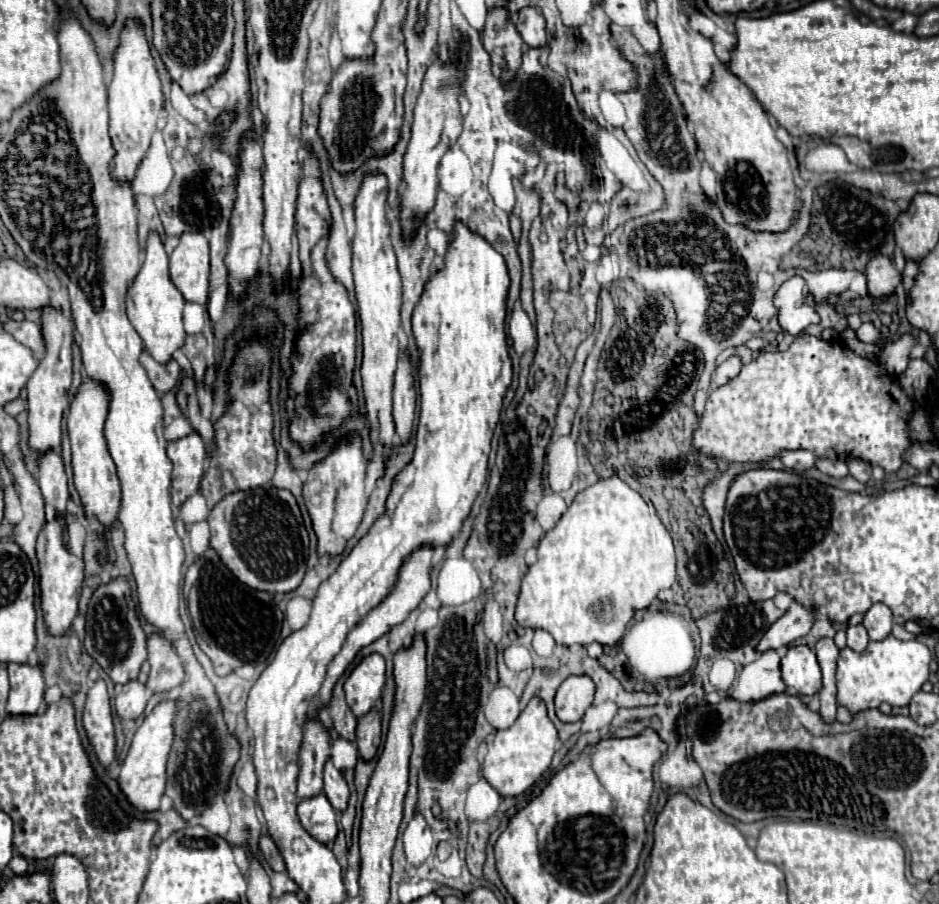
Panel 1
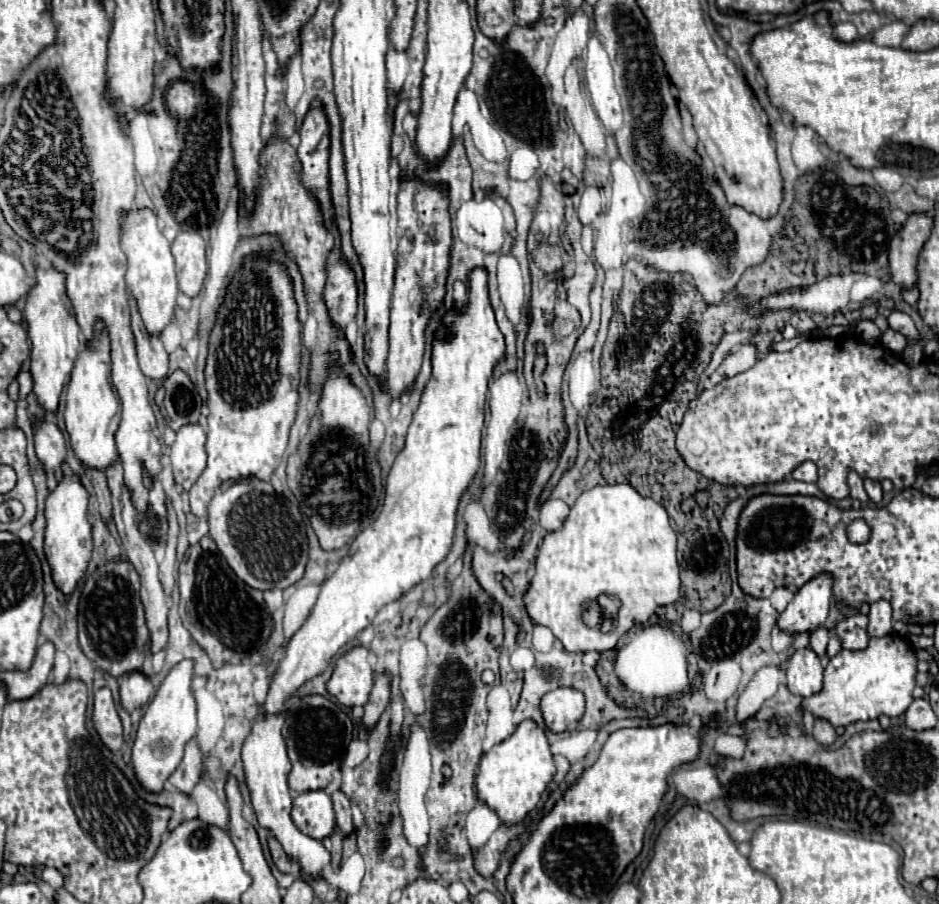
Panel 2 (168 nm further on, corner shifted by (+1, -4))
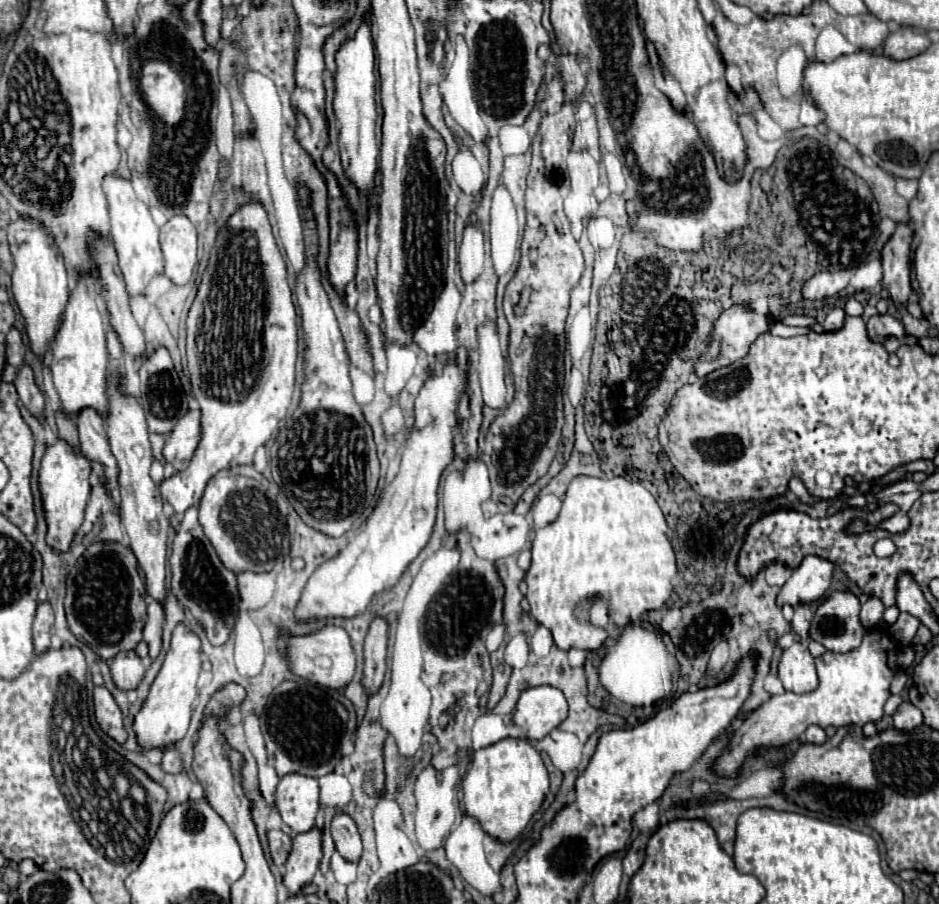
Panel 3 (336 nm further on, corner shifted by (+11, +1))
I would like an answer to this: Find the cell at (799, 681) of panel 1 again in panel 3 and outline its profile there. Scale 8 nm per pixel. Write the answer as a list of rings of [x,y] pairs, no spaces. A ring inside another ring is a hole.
[[[793,643],[782,653],[779,661],[779,679],[787,691],[809,693],[817,687],[815,661],[805,643]]]

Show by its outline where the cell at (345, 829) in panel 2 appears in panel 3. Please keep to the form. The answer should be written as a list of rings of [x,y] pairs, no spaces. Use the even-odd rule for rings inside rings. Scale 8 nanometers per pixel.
[[[339,813],[333,817],[331,835],[333,835],[335,847],[341,853],[341,857],[347,861],[359,863],[361,853],[363,853],[361,837],[359,837],[359,831],[357,831],[353,819],[347,813]]]

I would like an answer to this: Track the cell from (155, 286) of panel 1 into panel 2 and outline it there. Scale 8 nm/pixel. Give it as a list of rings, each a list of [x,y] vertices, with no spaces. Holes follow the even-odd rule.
[[[131,210],[129,214],[123,216],[121,248],[129,258],[129,268],[125,274],[127,290],[137,302],[137,310],[147,332],[151,336],[159,336],[165,330],[165,326],[173,322],[179,288],[175,280],[171,244],[161,234],[157,226],[157,216],[151,210]]]

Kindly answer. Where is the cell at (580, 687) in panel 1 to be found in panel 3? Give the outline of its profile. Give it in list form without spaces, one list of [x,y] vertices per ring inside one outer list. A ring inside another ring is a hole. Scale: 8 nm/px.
[[[555,687],[525,689],[513,713],[513,725],[525,731],[529,741],[541,741],[549,731],[557,729],[567,717],[565,695]]]

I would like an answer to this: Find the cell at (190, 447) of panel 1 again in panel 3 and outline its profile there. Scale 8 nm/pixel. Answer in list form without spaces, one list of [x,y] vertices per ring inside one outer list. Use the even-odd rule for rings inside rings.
[[[189,411],[181,421],[175,425],[173,433],[167,437],[163,455],[165,461],[175,467],[175,471],[181,471],[189,465],[199,441],[201,441],[201,413]]]

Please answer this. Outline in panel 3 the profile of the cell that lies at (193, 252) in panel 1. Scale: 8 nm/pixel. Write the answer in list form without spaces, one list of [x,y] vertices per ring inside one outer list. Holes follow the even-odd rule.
[[[171,217],[161,227],[161,249],[165,255],[165,275],[185,285],[197,265],[197,231],[187,217]]]

